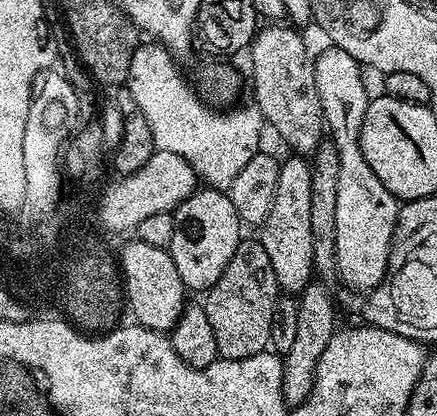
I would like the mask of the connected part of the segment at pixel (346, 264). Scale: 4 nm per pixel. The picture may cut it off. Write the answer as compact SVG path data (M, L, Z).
M327 48L314 58L314 84L318 88L318 100L322 104L325 127L330 131L330 140L338 148L338 204L336 205L336 255L338 264L336 272L339 281L345 282L352 290L371 292L387 279L388 257L392 254L392 237L396 227L396 217L400 214L401 203L374 176L374 168L366 164L366 156L362 156L360 147L360 129L366 116L366 108L370 101L370 93L364 87L364 74L360 63L346 52L335 48Z

